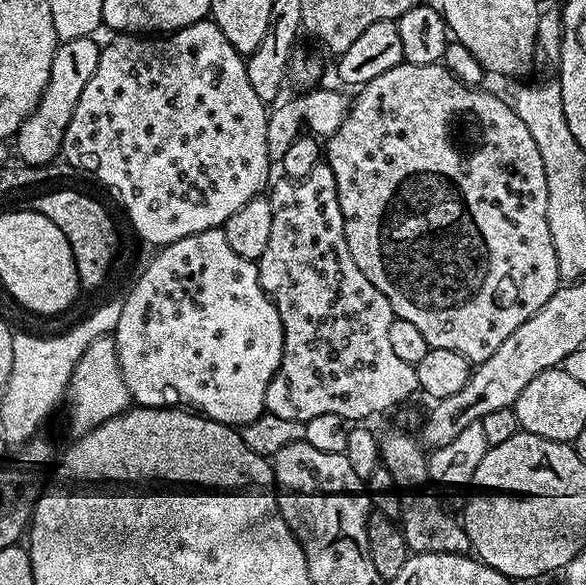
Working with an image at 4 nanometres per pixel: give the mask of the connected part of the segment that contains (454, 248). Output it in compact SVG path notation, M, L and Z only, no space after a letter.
M402 61L387 69L387 73L379 73L379 77L371 77L371 81L360 84L358 91L361 92L352 96L343 125L339 125L334 135L328 136L323 147L324 162L328 163L331 173L335 173L347 249L363 277L387 297L396 318L411 321L411 325L419 328L430 347L455 349L455 353L463 353L473 365L487 361L487 357L491 357L491 353L495 353L495 349L499 349L499 345L503 345L523 321L543 309L562 282L551 239L551 225L547 223L547 172L543 169L543 156L535 146L535 137L531 137L527 125L519 121L517 112L506 100L504 103L489 91L477 90L481 89L459 82L441 63L415 65Z

